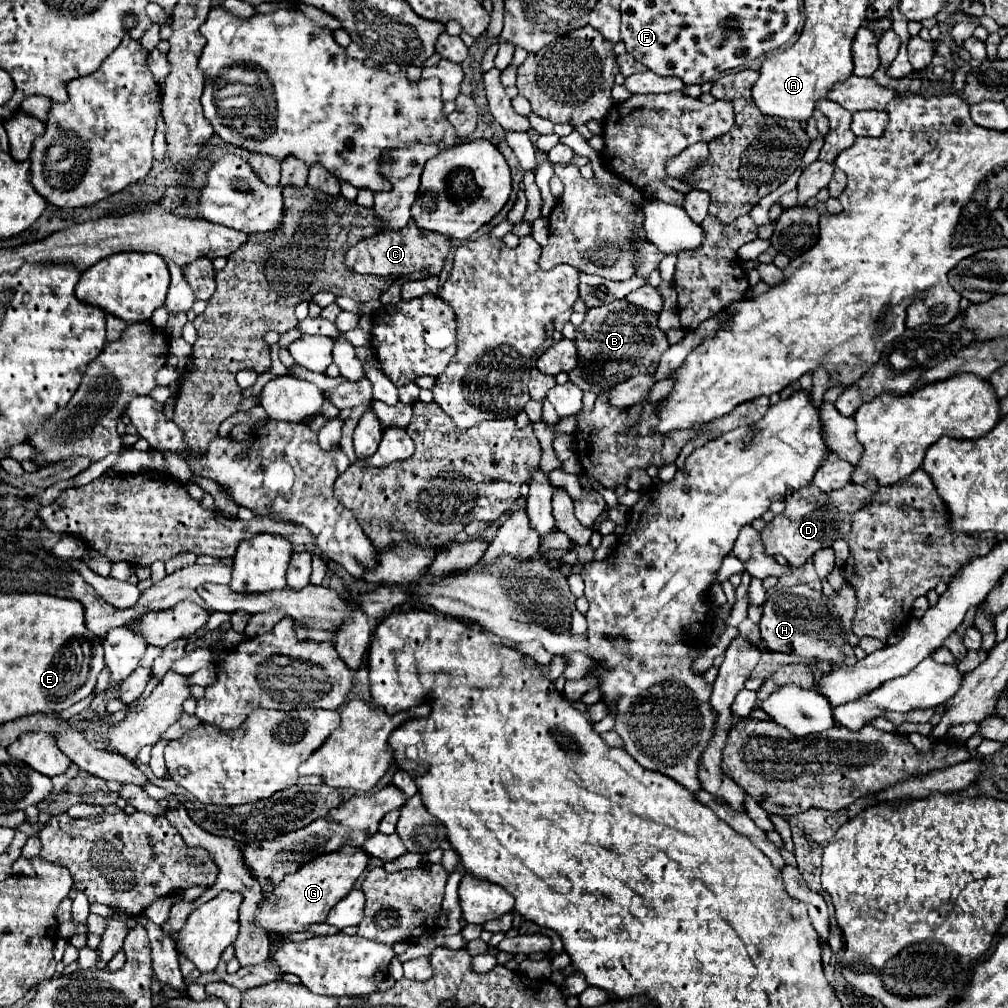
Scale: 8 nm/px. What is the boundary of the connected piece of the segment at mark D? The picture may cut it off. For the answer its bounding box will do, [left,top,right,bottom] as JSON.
[762,479,878,567]

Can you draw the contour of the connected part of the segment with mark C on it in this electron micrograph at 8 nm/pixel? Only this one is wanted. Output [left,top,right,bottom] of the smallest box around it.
[346,223,450,277]

